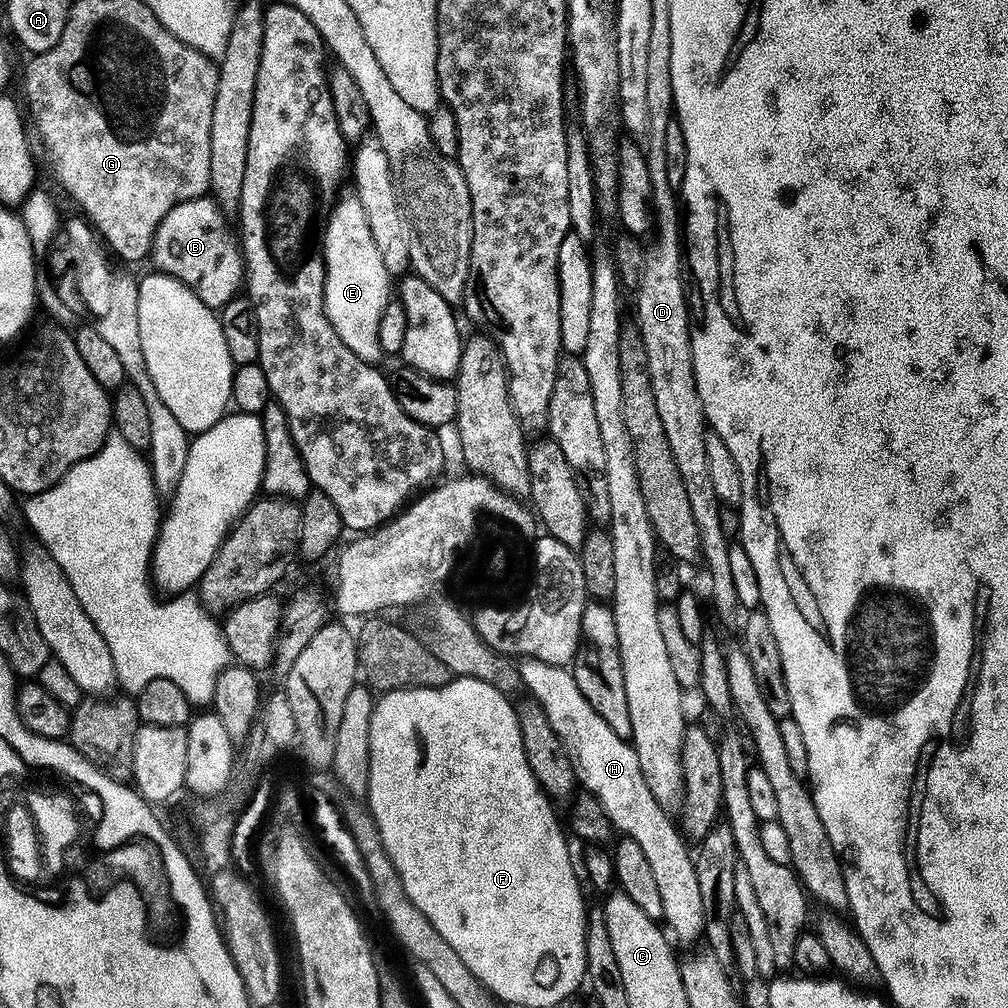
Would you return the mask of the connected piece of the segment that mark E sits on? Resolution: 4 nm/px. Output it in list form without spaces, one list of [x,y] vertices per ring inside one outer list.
[[[354,194],[344,196],[332,208],[328,225],[324,228],[324,313],[330,318],[330,326],[358,354],[358,358],[376,362],[382,356],[378,330],[382,314],[390,303],[388,279],[390,273],[378,254],[374,234],[370,234],[370,222],[362,210],[362,202]]]

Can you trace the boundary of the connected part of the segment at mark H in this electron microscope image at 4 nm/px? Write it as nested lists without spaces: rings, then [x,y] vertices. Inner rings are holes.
[[[525,658],[519,661],[518,667],[521,685],[532,691],[531,699],[544,709],[554,734],[558,734],[574,766],[583,791],[591,792],[598,802],[602,802],[617,833],[634,838],[646,853],[646,863],[662,893],[663,923],[667,931],[677,945],[699,941],[704,930],[704,911],[702,894],[698,894],[696,861],[690,848],[688,852],[689,845],[677,821],[658,806],[654,794],[650,794],[650,786],[646,786],[646,778],[642,778],[642,766],[638,766],[638,754],[631,743],[618,738],[618,734],[594,714],[594,706],[582,698],[582,690],[578,690],[578,682],[567,667]]]

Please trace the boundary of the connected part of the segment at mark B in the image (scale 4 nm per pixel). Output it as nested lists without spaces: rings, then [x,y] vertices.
[[[211,195],[182,202],[162,218],[150,253],[155,271],[173,276],[186,285],[198,286],[202,302],[215,310],[224,308],[246,284],[244,254],[233,229],[232,232],[228,229],[228,220]]]

